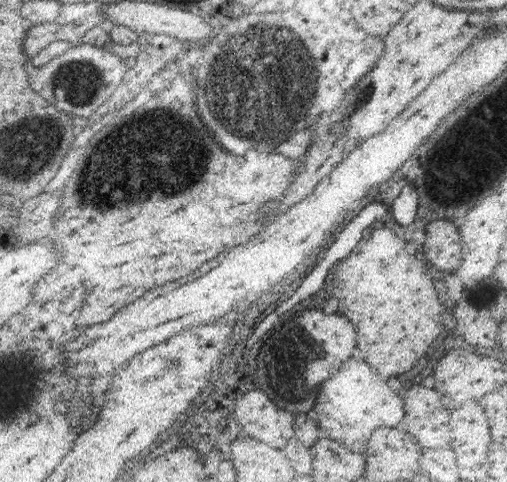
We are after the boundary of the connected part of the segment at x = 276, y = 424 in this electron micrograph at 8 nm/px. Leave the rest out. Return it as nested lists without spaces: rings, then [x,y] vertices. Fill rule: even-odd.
[[[251,390],[239,398],[235,404],[235,416],[247,434],[267,444],[271,444],[271,432],[291,438],[291,426],[295,424],[293,414],[277,408],[261,390]]]

